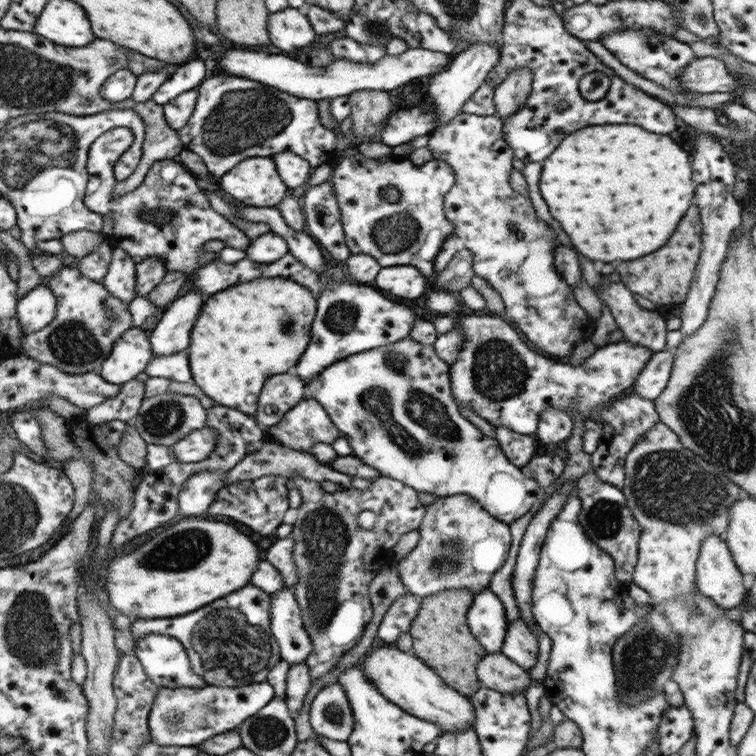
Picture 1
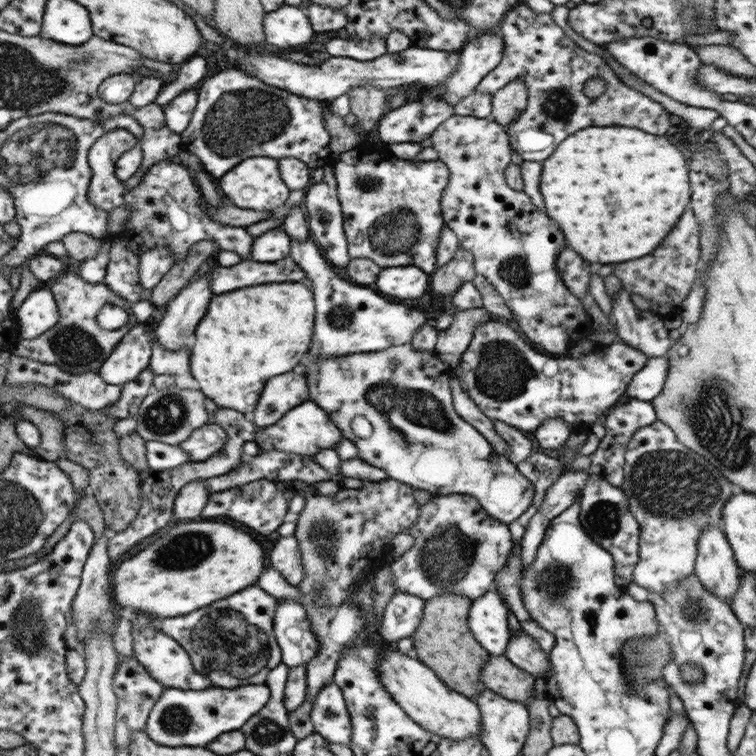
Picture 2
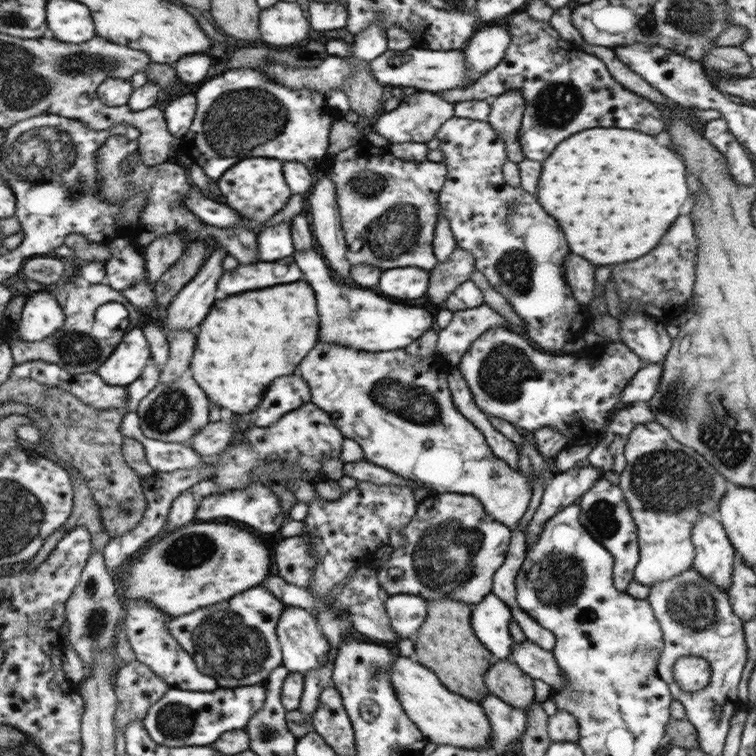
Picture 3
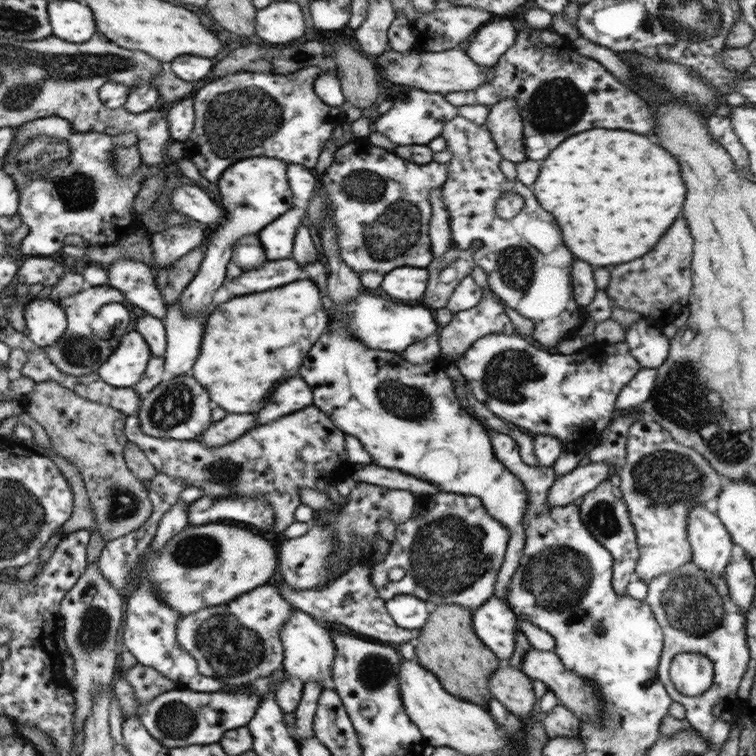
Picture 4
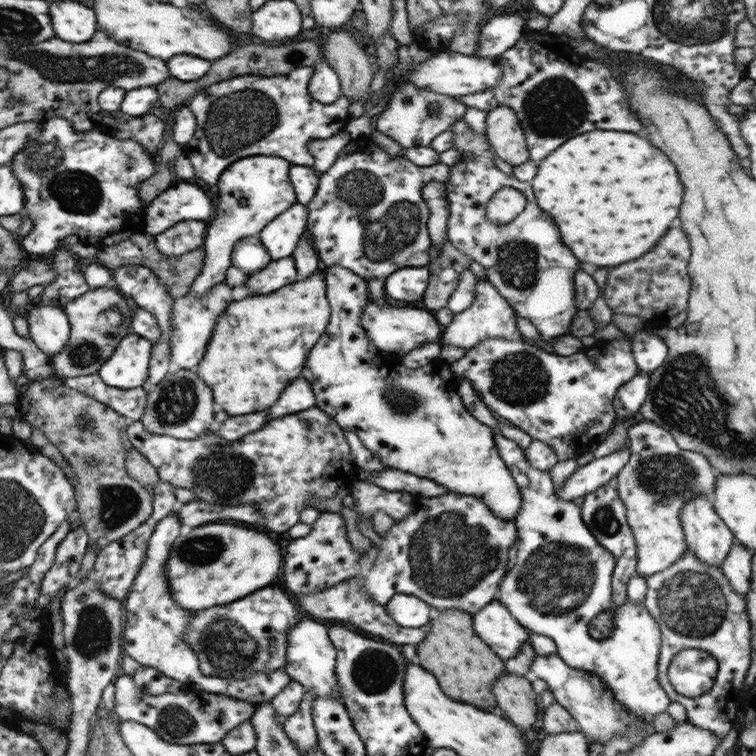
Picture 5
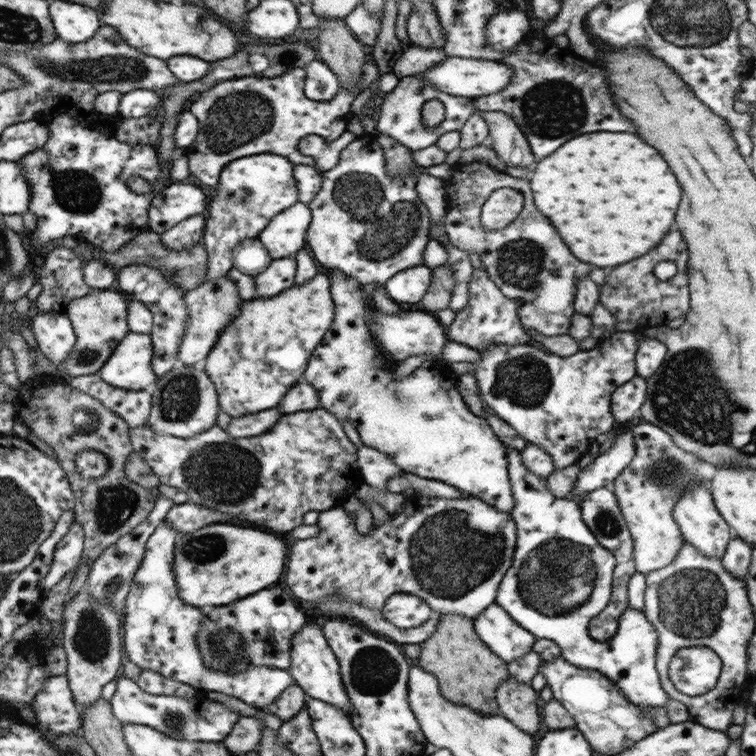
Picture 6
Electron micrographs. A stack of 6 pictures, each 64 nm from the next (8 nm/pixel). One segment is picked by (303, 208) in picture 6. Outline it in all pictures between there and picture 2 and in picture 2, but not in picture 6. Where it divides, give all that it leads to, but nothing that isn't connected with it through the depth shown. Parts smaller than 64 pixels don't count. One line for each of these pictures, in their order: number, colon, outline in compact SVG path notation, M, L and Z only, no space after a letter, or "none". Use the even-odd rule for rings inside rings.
2: M273 228L267 230L263 236L257 236L251 246L251 260L255 262L271 262L275 264L277 260L283 260L289 256L289 246L291 238L283 228Z
3: M291 220L267 226L263 228L263 232L257 234L257 256L261 262L267 264L273 260L285 260L293 252L295 250L291 238Z
4: M295 204L285 214L281 214L277 220L267 224L257 232L257 238L261 242L261 248L265 252L267 260L285 260L291 258L293 252L293 240L301 226L305 214L305 206Z
5: M293 204L287 212L281 212L271 220L257 236L271 260L291 258L295 248L299 246L301 236L307 232L309 208L305 204Z

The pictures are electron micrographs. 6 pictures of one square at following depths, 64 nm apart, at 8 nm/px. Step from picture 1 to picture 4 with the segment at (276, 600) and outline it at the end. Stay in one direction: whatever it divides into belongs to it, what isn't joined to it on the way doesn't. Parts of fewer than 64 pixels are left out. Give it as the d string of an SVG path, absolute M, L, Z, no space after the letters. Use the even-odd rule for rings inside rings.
M291 610L291 616L287 624L283 624L279 632L281 644L283 644L283 672L289 678L299 678L303 684L305 682L319 682L323 690L329 690L333 686L331 678L331 668L335 660L335 644L331 640L331 632L313 616L301 612L301 610Z

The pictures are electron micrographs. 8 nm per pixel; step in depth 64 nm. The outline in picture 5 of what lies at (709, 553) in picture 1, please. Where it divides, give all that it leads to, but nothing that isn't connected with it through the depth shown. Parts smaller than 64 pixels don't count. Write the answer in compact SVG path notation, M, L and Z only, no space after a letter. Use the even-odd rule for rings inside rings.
M707 496L691 498L679 510L679 522L687 550L707 566L721 566L735 542L725 522L709 506Z

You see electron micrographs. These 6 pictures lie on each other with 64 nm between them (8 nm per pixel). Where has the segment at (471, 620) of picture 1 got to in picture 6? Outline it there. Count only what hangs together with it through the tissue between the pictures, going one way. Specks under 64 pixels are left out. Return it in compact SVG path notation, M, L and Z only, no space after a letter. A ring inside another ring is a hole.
M497 604L473 618L473 626L479 640L507 664L523 658L535 644L535 638Z

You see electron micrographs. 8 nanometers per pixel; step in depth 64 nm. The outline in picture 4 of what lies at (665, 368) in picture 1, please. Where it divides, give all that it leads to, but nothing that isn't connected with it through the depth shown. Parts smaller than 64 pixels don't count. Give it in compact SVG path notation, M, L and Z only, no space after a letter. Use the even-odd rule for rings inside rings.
M655 368L639 370L633 376L633 380L619 390L619 396L617 396L617 402L615 402L617 414L621 414L621 412L625 414L625 412L637 410L649 398L653 382L655 382L655 376L657 376Z

